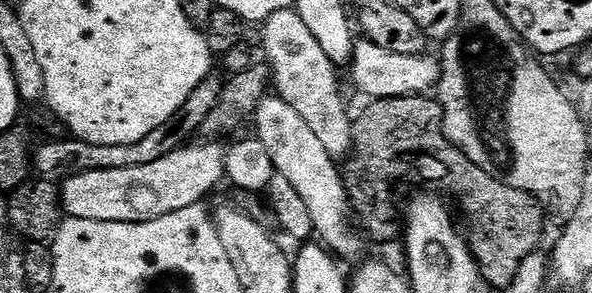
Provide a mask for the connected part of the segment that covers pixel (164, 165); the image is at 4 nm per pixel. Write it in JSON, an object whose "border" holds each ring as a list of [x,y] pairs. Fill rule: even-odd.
{"border":[[[195,141],[149,165],[133,165],[133,169],[99,169],[69,177],[61,184],[59,202],[63,205],[64,216],[72,219],[148,223],[202,204],[203,198],[219,182],[224,182],[226,169],[227,153],[222,142]]]}

